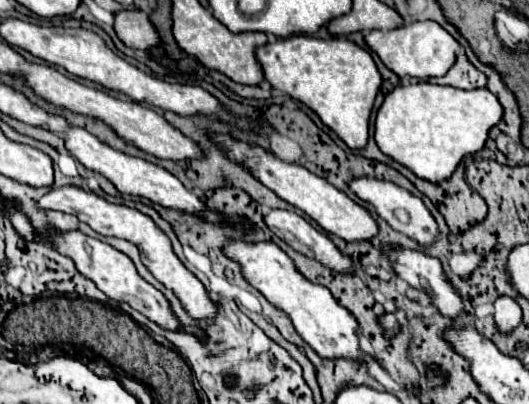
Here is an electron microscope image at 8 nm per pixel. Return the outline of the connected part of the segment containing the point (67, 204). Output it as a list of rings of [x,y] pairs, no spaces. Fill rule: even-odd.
[[[77,186],[53,188],[51,192],[47,192],[45,196],[41,196],[35,202],[37,202],[39,210],[59,210],[59,212],[77,216],[81,222],[87,222],[101,236],[121,236],[121,238],[133,242],[141,250],[143,264],[153,272],[153,276],[159,282],[163,282],[167,288],[171,288],[181,298],[189,316],[201,320],[201,318],[211,316],[211,312],[215,312],[215,308],[211,308],[211,304],[207,304],[207,296],[203,296],[203,284],[181,264],[181,260],[173,252],[169,236],[153,222],[151,216],[139,212],[137,208],[129,208],[125,204],[107,202],[103,196],[99,196],[95,192],[87,192]]]

